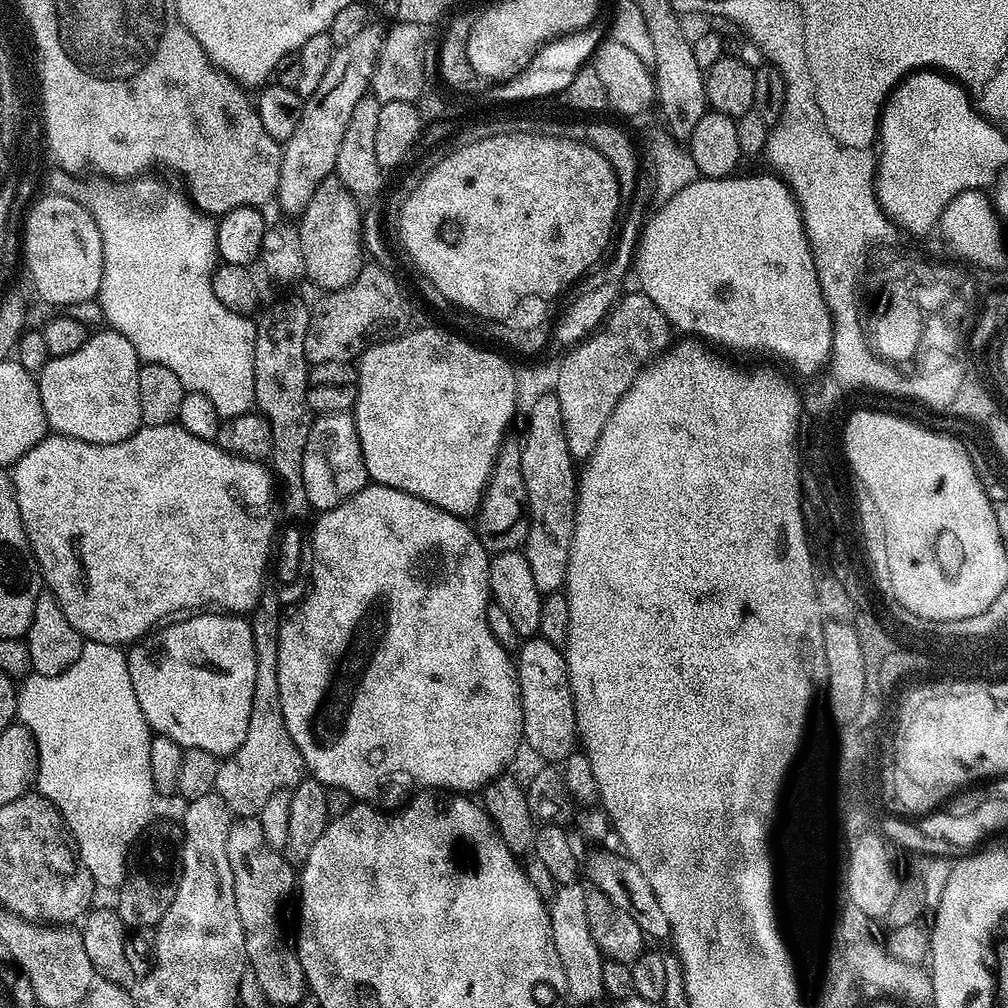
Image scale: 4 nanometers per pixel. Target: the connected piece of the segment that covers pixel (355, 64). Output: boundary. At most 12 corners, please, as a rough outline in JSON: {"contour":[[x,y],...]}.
{"contour":[[384,34],[336,48],[282,144],[275,199],[304,213],[335,173]]}

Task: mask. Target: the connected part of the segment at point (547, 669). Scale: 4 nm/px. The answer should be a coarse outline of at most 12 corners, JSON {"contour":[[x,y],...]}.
{"contour":[[543,638],[514,663],[523,743],[567,761],[578,733],[565,653]]}

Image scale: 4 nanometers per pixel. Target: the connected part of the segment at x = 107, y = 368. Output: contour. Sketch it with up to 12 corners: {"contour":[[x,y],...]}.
{"contour":[[96,330],[38,373],[53,433],[117,444],[142,426],[142,361]]}

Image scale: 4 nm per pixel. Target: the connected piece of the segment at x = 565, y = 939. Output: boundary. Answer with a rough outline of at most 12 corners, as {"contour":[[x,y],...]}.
{"contour":[[557,887],[554,950],[568,1000],[605,995],[605,957],[586,918],[586,888]]}

